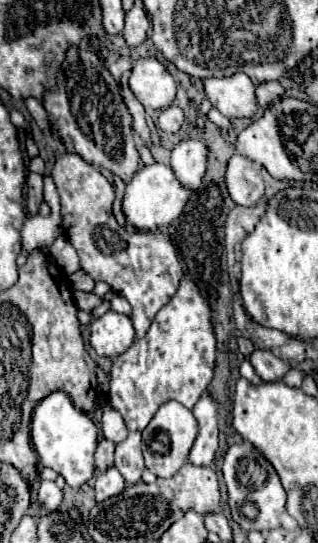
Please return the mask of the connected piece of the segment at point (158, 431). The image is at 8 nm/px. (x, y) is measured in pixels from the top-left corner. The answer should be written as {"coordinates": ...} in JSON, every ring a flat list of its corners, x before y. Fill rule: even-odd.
{"coordinates":[[177,401,163,403,149,425,143,429,143,457,147,469,153,471,157,477,173,477,187,463,187,453,191,451,197,433,199,425,189,409,185,409]]}

